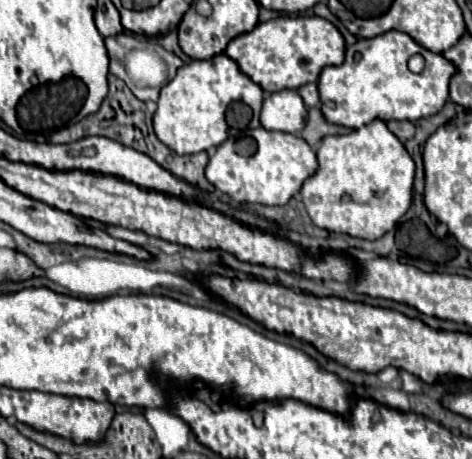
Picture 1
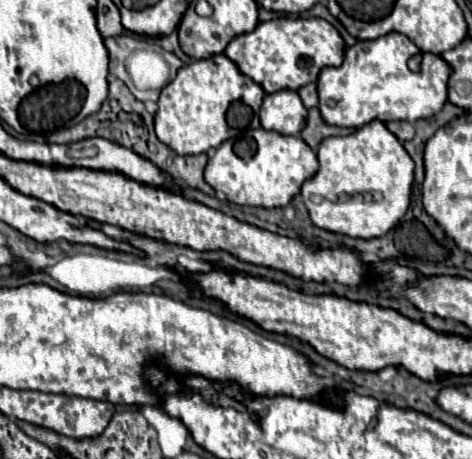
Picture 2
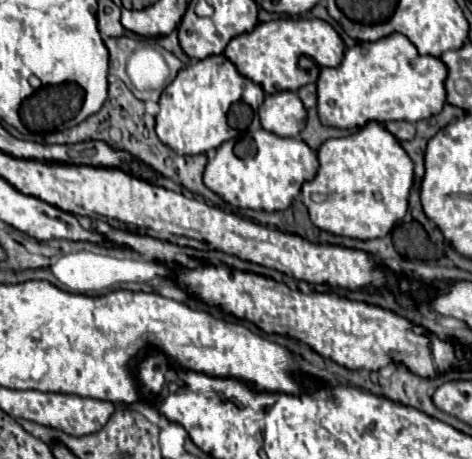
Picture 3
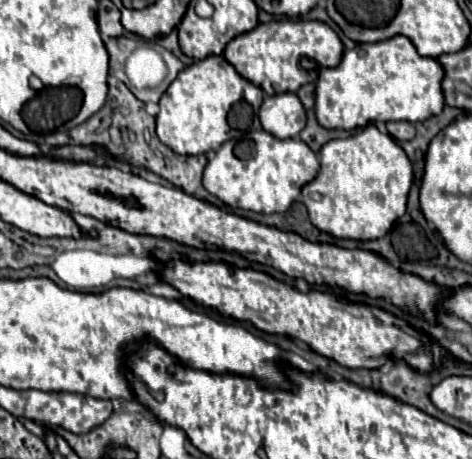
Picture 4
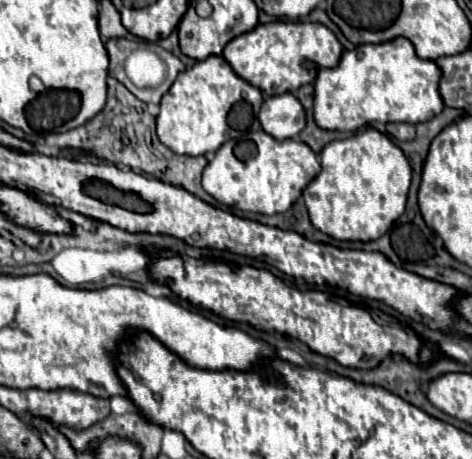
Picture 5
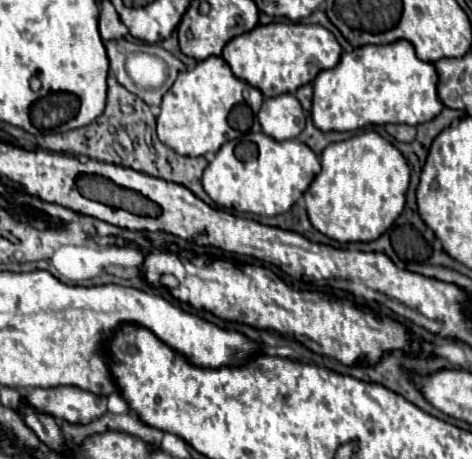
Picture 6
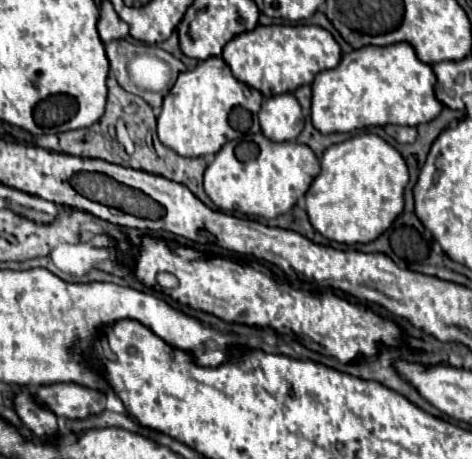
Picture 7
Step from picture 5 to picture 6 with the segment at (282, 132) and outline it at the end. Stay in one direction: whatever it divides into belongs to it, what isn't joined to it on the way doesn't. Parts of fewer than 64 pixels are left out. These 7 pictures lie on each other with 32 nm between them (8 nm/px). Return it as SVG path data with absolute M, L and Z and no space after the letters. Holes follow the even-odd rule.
M280 94L266 98L258 120L262 132L274 140L294 140L304 128L304 112L300 102L292 94Z

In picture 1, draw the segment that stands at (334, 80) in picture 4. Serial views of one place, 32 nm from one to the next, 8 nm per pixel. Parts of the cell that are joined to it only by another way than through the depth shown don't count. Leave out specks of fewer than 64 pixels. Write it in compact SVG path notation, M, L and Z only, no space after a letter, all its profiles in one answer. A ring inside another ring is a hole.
M392 30L372 40L358 40L354 46L346 48L346 60L342 66L328 66L320 72L318 92L324 102L320 104L320 110L328 122L348 128L360 128L376 118L384 122L416 122L418 118L426 118L442 110L448 100L452 72L456 72L456 68L452 68L442 54L428 52L408 34ZM414 54L422 54L426 62L420 74L408 70L408 58Z

